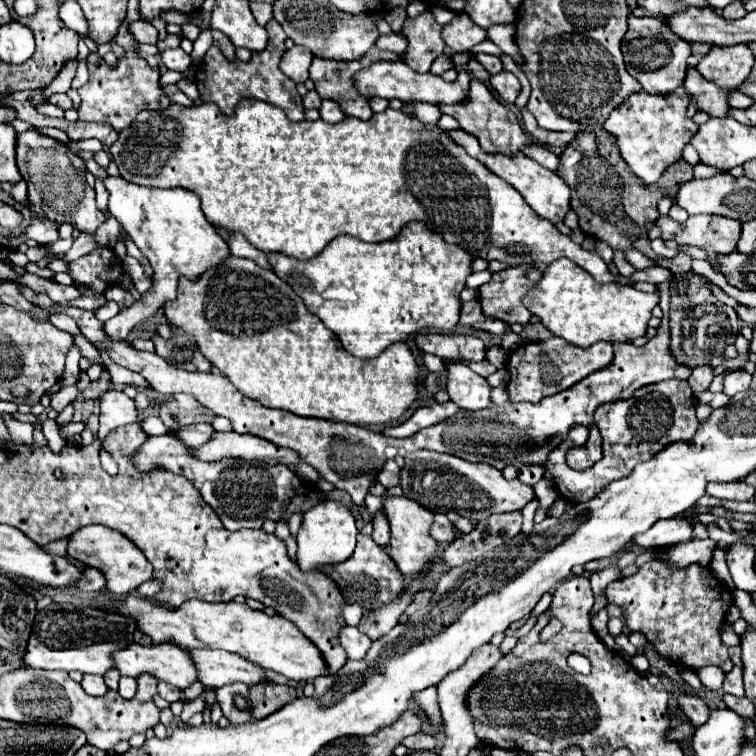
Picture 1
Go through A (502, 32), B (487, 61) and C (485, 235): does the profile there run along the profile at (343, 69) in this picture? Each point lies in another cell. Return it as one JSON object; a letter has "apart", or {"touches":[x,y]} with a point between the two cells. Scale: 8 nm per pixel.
{"A":"apart","B":"apart","C":{"touches":[360,118]}}

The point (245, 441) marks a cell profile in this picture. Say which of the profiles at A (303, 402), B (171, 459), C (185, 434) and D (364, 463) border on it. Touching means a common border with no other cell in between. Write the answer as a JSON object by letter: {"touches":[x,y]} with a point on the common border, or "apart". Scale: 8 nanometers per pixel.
{"A":"apart","B":{"touches":[235,458]},"C":{"touches":[205,442]},"D":{"touches":[270,442]}}

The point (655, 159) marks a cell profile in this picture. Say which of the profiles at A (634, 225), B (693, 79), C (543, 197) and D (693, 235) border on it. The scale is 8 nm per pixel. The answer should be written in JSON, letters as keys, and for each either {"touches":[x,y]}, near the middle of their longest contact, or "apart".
{"A":{"touches":[636,174]},"B":{"touches":[686,94]},"C":"apart","D":"apart"}

